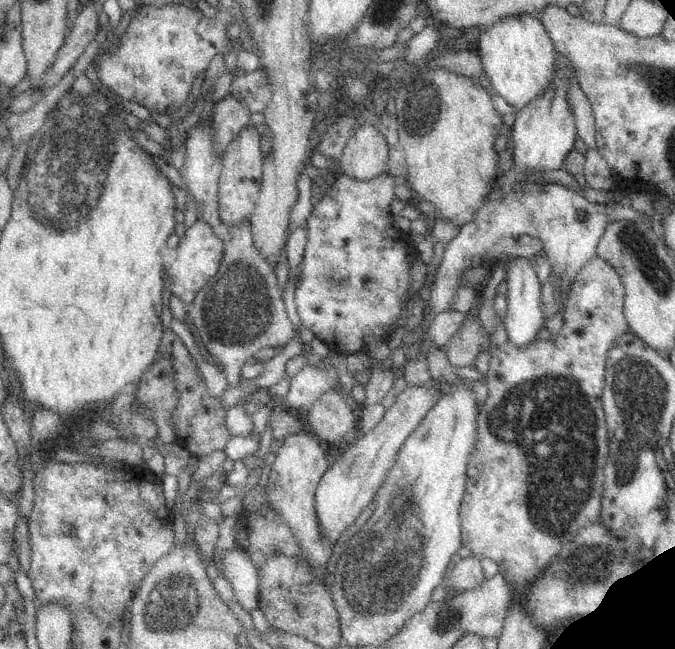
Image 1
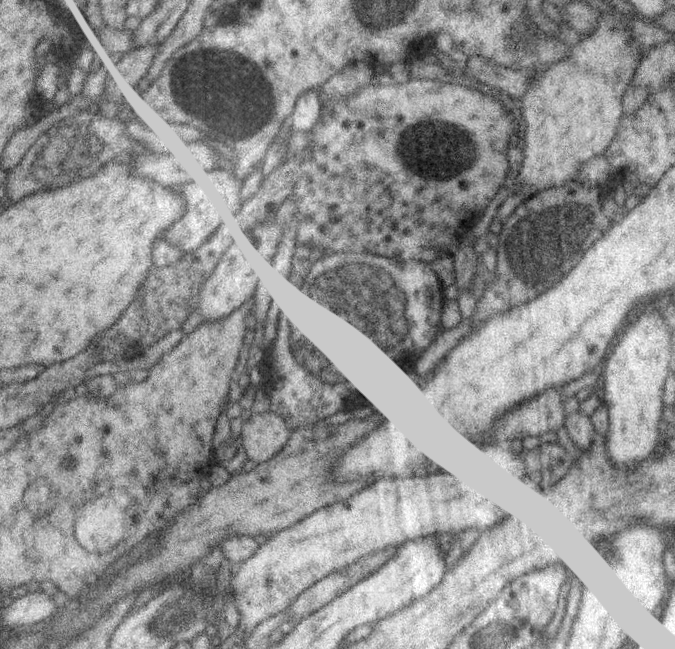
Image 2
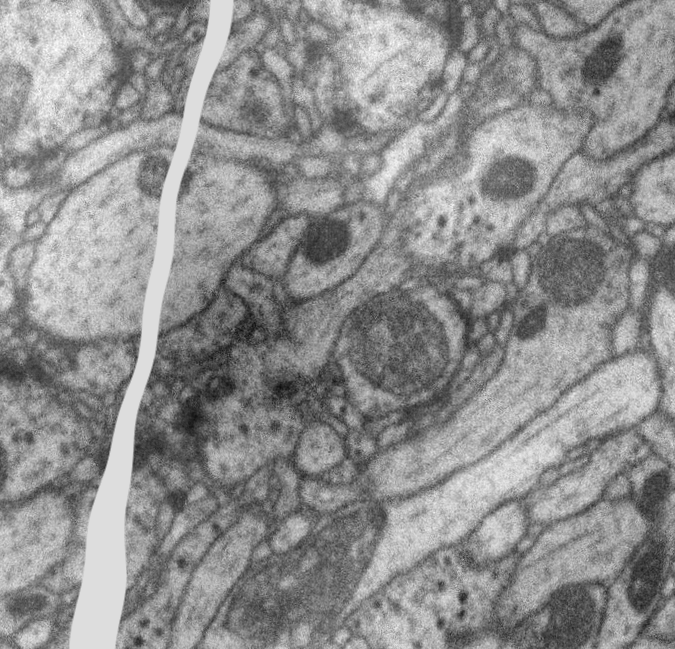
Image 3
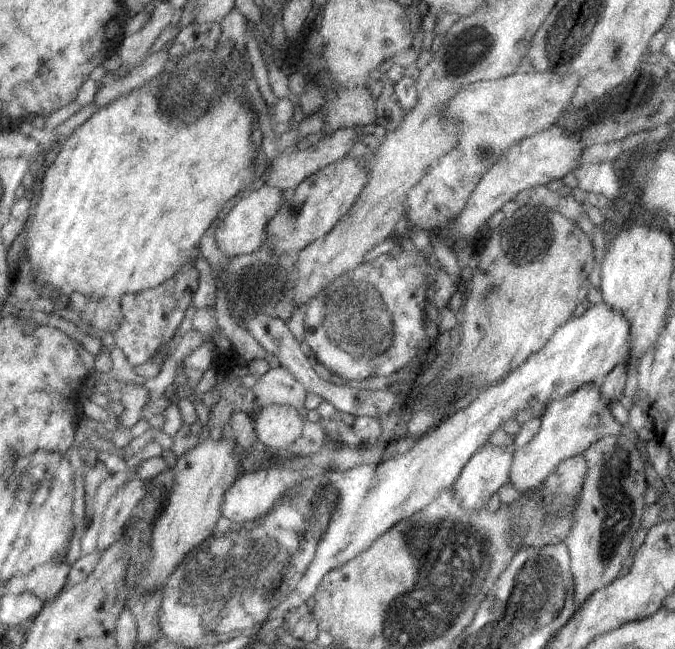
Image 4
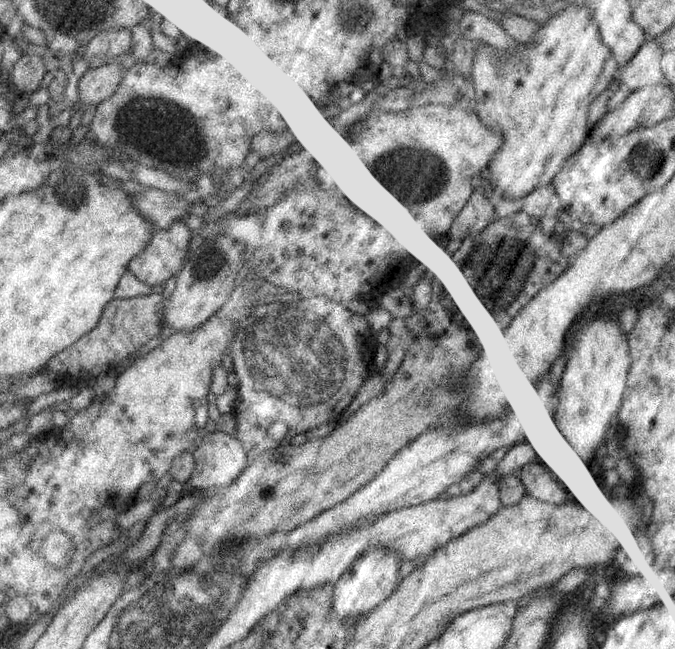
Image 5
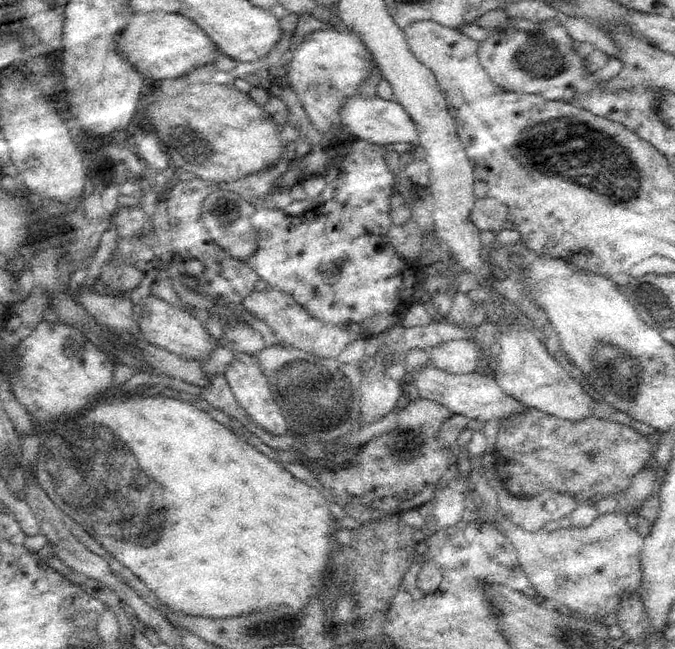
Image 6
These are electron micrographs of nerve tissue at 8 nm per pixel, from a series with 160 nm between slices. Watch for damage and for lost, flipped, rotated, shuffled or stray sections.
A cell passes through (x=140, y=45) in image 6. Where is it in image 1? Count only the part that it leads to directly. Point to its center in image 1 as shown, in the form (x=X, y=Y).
(x=517, y=55)

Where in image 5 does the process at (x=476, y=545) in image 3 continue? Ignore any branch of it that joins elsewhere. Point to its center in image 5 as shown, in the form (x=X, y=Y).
(x=372, y=577)

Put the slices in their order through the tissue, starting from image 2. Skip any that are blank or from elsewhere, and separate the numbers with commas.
2, 5, 3, 4, 1, 6

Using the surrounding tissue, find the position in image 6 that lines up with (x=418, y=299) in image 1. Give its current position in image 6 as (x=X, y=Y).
(x=375, y=230)

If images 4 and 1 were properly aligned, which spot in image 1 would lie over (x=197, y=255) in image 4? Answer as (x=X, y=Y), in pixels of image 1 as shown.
(x=162, y=326)

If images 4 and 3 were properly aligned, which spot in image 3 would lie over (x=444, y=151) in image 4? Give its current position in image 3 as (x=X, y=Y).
(x=489, y=177)

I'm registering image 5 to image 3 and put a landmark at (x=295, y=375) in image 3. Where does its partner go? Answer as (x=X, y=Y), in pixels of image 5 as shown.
(x=196, y=386)

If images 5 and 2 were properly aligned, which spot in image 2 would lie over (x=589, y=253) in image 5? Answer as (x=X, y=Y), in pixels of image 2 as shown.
(x=638, y=217)

